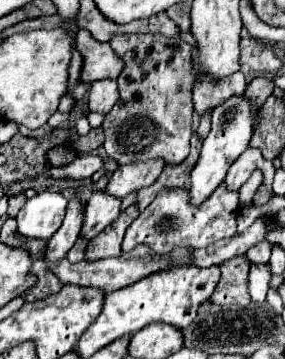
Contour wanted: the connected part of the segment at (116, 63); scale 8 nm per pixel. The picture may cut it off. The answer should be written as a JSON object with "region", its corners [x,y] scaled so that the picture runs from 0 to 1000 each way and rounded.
{"region":[[[312,86],[270,97],[277,142],[291,148],[291,214],[284,226],[411,220],[439,187],[439,170],[389,136],[382,120],[347,120]]]}

